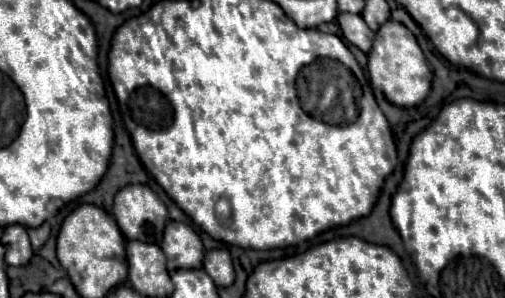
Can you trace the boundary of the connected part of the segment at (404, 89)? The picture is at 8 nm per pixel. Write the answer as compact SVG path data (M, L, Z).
M387 20L387 24L379 28L373 39L372 49L369 52L369 78L371 86L383 92L391 104L401 108L411 108L427 98L433 74L425 62L425 56L415 36L403 24Z

